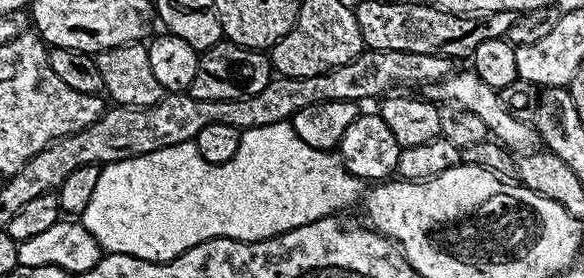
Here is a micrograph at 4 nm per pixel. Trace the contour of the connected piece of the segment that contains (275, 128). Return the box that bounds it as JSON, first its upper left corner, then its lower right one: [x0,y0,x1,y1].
[79,120,362,262]

